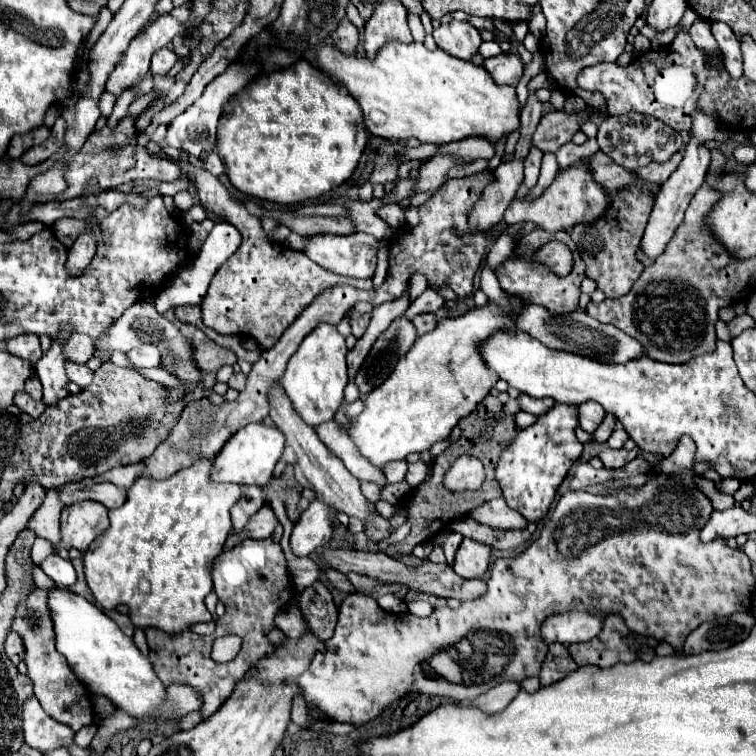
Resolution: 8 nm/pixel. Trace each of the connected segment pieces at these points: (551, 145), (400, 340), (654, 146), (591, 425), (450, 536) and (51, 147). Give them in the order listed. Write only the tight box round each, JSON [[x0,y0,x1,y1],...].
[[531,109,593,153],[355,317,417,399],[597,113,683,171],[579,401,605,433],[435,531,463,565],[19,117,67,165]]

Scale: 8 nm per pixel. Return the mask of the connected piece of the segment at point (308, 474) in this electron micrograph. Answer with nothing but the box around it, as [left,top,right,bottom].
[269,381,389,541]

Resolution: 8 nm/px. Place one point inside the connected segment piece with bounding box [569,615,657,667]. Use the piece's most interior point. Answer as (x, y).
(614, 644)

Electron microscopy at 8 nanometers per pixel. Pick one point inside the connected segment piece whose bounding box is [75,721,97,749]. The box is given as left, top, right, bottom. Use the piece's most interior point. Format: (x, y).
(83, 738)

